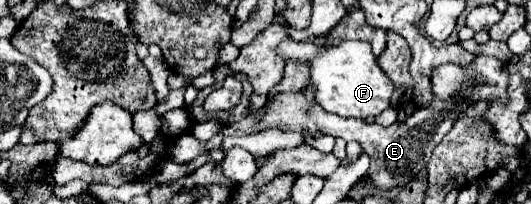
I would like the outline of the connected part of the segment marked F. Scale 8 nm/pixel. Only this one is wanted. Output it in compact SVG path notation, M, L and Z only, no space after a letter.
M284 40L278 46L278 54L286 60L302 60L312 62L312 84L318 88L318 104L344 118L368 118L378 116L382 110L392 108L392 94L396 90L394 82L386 76L386 72L378 66L376 56L368 42L342 42L340 46L332 46L330 50L316 48L314 44Z

